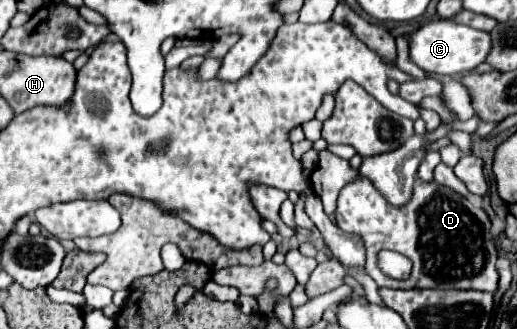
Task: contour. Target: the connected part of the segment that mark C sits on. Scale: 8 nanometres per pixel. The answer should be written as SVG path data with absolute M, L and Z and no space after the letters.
M449 20L429 22L421 26L417 32L413 32L409 38L411 62L423 68L425 72L433 72L441 76L455 76L455 74L475 70L485 60L489 48L491 48L491 38L487 32L463 26L463 24L455 24Z

